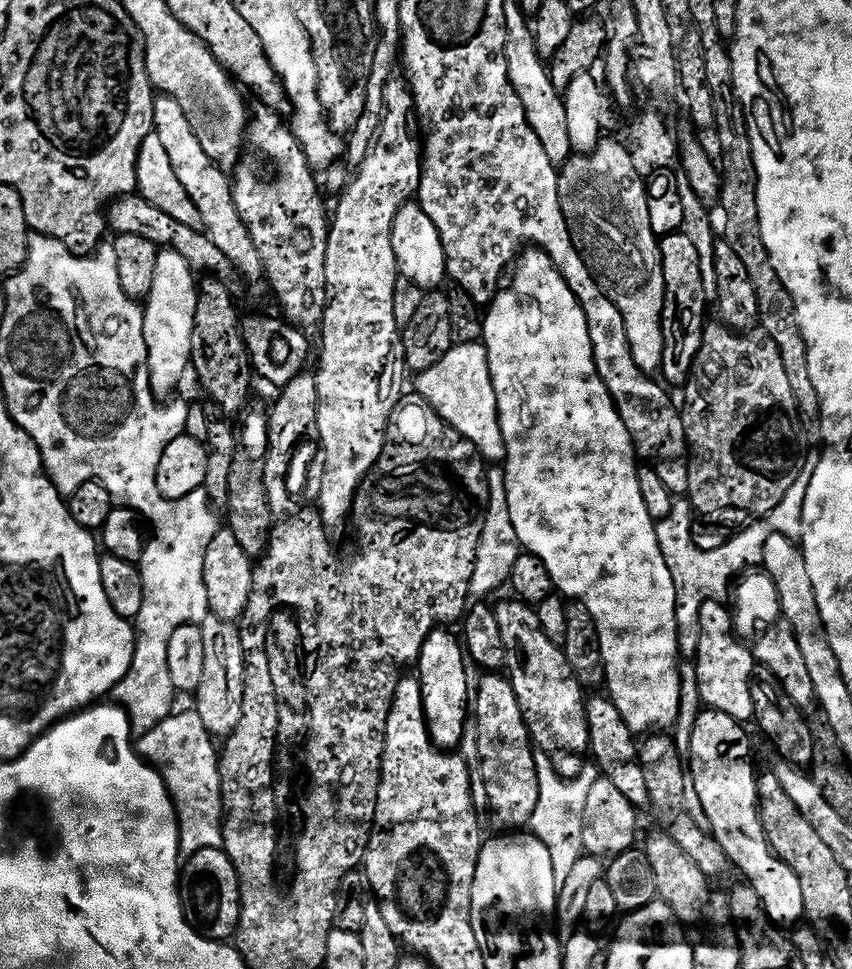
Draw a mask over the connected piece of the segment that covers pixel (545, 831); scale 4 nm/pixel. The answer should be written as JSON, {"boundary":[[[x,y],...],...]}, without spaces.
{"boundary":[[[543,754],[537,755],[536,765],[540,793],[538,806],[532,815],[530,832],[550,850],[550,862],[554,862],[554,878],[559,885],[566,882],[570,870],[574,870],[580,857],[585,855],[582,842],[582,818],[586,814],[586,798],[590,798],[590,786],[594,786],[594,782],[601,779],[601,774],[595,763],[588,762],[575,778],[563,780],[554,770],[552,759]]]}

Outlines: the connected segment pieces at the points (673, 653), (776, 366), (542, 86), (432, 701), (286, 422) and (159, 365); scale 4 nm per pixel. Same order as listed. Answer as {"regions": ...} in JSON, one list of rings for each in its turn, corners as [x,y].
{"regions":[[[[543,250],[525,251],[517,259],[511,276],[512,285],[509,288],[507,285],[503,290],[497,292],[496,299],[487,309],[482,341],[488,352],[488,365],[494,382],[494,394],[498,398],[502,438],[506,442],[506,459],[502,467],[506,478],[506,499],[510,502],[510,522],[514,522],[514,530],[518,530],[521,549],[529,556],[537,556],[546,566],[546,570],[550,570],[555,591],[569,601],[584,604],[586,610],[593,616],[593,622],[599,632],[602,680],[603,683],[608,683],[606,694],[612,699],[614,706],[618,706],[618,714],[622,714],[626,726],[630,726],[634,734],[652,734],[657,730],[671,729],[679,717],[680,667],[682,665],[680,636],[676,633],[678,580],[670,570],[670,566],[666,566],[666,558],[658,546],[657,521],[650,518],[650,510],[646,510],[646,502],[642,502],[642,489],[638,487],[640,468],[636,447],[632,445],[630,438],[630,430],[626,430],[626,422],[622,422],[610,390],[606,390],[606,382],[596,373],[594,350],[590,342],[586,314],[578,298],[554,266],[552,259]]],[[[723,322],[715,323],[705,327],[692,376],[682,392],[688,403],[688,409],[685,407],[682,412],[688,435],[690,470],[686,499],[693,513],[706,523],[743,530],[768,516],[770,510],[790,494],[790,486],[794,486],[806,470],[804,463],[808,460],[810,441],[796,408],[794,390],[790,390],[790,378],[786,378],[786,366],[782,366],[778,346],[774,346],[762,330],[737,334]]],[[[508,2],[504,5],[508,37],[506,38],[506,66],[508,77],[526,110],[528,125],[538,134],[538,142],[542,142],[542,150],[550,158],[550,162],[563,166],[572,159],[574,149],[570,142],[570,126],[566,126],[566,106],[564,97],[554,86],[551,71],[538,54],[536,43],[532,37],[532,30],[519,3]]],[[[437,630],[426,638],[418,661],[418,679],[424,703],[424,720],[428,724],[432,743],[441,750],[456,750],[464,740],[464,731],[470,728],[470,664],[463,643],[448,632],[451,631]]],[[[302,374],[294,378],[289,384],[279,389],[280,397],[276,400],[272,412],[267,413],[269,444],[268,452],[264,456],[264,495],[268,499],[270,511],[275,517],[287,518],[299,511],[300,505],[294,497],[288,495],[288,479],[292,476],[292,467],[296,464],[296,447],[316,432],[316,408],[320,405],[320,395],[316,385],[316,377],[312,374]]],[[[171,250],[161,251],[154,270],[154,286],[143,305],[150,386],[158,398],[171,397],[171,392],[183,382],[184,375],[189,375],[197,306],[198,280],[192,267],[186,258],[182,258],[182,254]]]]}

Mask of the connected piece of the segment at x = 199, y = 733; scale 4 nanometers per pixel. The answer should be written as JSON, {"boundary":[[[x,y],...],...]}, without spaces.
{"boundary":[[[194,710],[177,711],[167,716],[154,730],[143,733],[135,741],[134,747],[143,760],[148,761],[168,787],[172,805],[176,807],[176,821],[180,827],[180,854],[187,858],[198,854],[198,850],[223,848],[224,846],[224,796],[220,792],[220,758],[214,737],[206,730],[202,718]]]}

